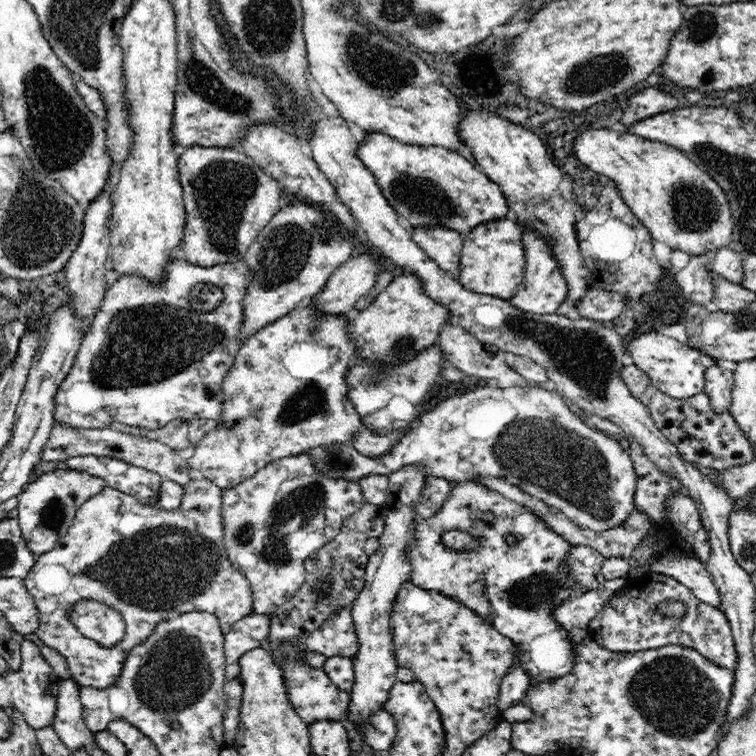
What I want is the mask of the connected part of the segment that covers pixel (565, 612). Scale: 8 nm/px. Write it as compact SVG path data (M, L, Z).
M625 577L605 580L601 587L584 591L580 596L560 602L551 614L558 625L568 631L568 637L574 644L589 638L589 623L598 616L616 592L624 586Z

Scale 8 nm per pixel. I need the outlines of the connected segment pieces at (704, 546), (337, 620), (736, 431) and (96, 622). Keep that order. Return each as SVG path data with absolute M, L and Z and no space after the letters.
M677 493L664 502L669 528L677 532L681 541L694 550L695 557L706 564L711 554L711 545L706 529L695 504L689 495Z
M341 611L322 625L320 630L302 639L301 644L326 657L352 658L360 651L360 641L350 611Z
M654 390L646 401L647 408L655 425L678 449L681 457L700 466L706 472L720 472L724 468L742 466L755 460L753 446L730 412L714 412L709 396L699 392L694 396L678 399Z
M94 599L78 602L72 618L86 637L91 637L100 645L116 645L125 635L126 627L119 612L104 607Z

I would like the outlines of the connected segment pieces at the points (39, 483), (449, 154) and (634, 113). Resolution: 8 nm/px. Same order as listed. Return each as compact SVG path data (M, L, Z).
M80 469L46 471L35 482L28 484L17 496L19 501L17 520L34 555L38 556L54 550L58 542L66 536L82 504L107 487L109 485L104 480Z
M370 131L364 136L364 142L357 146L358 155L366 167L376 175L380 189L386 200L397 211L400 221L407 227L414 225L446 225L456 229L462 235L468 235L481 224L493 222L511 216L508 199L501 185L489 179L486 172L474 163L467 155L451 151L444 147L423 147L403 144L398 139Z
M647 86L643 90L629 97L626 108L623 110L623 118L620 120L619 128L626 129L636 121L641 121L650 115L668 112L678 108L678 99L672 97L662 86Z

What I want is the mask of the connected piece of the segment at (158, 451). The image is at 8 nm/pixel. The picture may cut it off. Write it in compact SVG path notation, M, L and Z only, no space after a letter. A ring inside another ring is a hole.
M56 421L51 428L50 436L42 448L41 460L54 462L68 460L74 457L85 457L88 455L103 456L126 461L128 464L138 465L140 468L149 469L149 472L156 472L164 480L178 482L186 487L194 475L189 464L176 454L162 441L155 441L146 436L134 436L126 432L118 432L112 427L109 428L77 428L74 425L66 425L62 421Z

